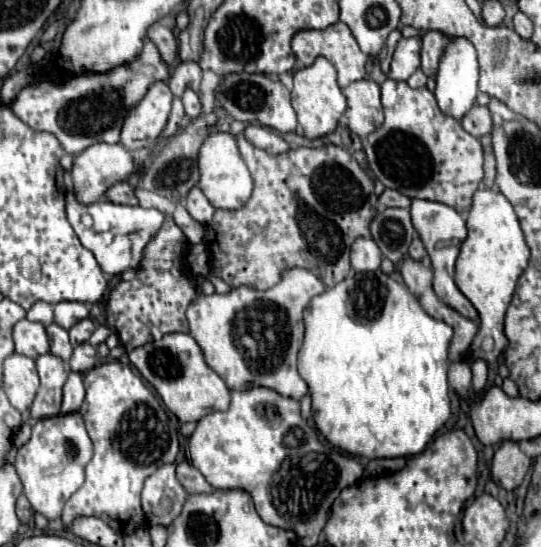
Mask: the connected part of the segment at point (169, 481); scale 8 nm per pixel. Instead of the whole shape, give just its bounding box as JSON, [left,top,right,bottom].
[142,464,188,528]

